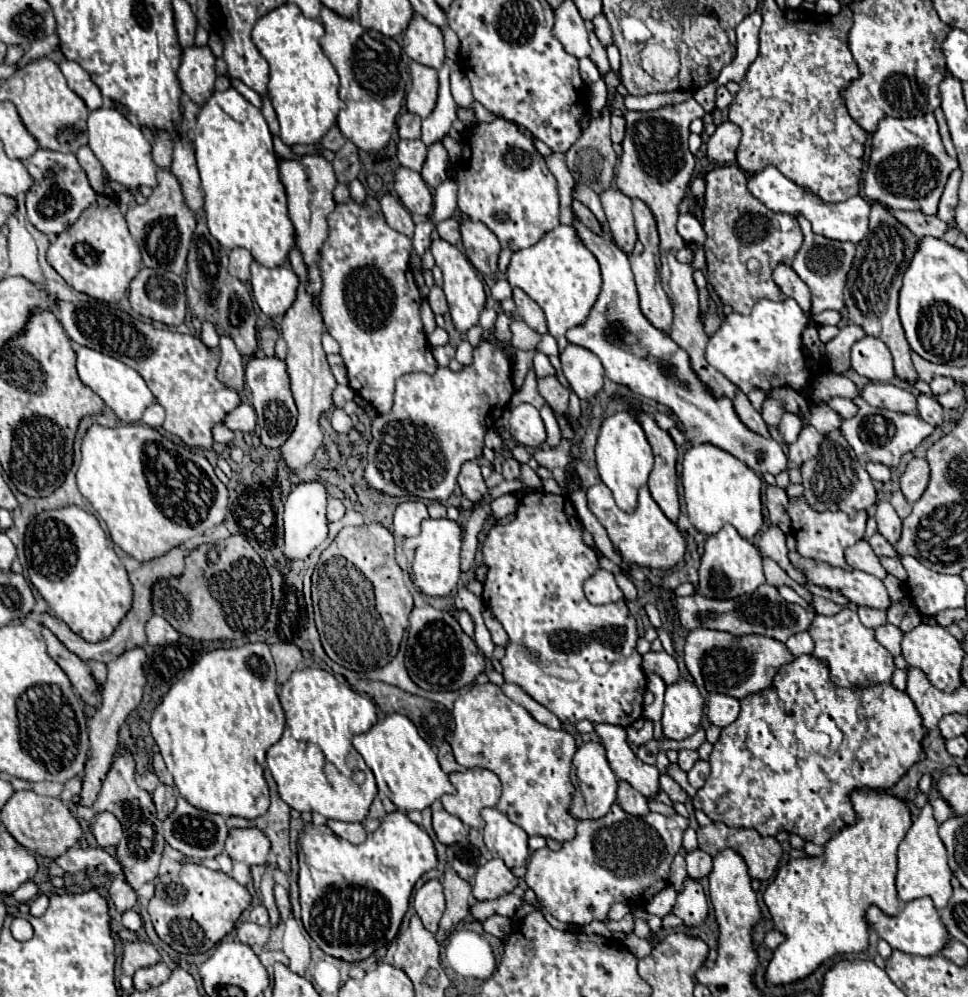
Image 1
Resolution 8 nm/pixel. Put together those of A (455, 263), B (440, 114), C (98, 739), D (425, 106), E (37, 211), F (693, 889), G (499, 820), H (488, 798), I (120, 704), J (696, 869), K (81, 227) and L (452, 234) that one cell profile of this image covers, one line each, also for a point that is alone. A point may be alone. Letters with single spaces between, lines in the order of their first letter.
A
B
C I
D
E
F
G
H
J
K
L

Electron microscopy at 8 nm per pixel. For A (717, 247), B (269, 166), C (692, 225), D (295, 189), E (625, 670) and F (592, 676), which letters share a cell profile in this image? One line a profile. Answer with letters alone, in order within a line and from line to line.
A
B
C
D
E F

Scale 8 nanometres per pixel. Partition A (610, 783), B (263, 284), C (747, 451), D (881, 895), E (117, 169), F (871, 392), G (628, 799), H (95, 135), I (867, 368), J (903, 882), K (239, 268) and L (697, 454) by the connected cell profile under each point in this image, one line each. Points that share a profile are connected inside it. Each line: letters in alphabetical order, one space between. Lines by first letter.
A
B
C
D
E H
F
G
I
J
K
L

